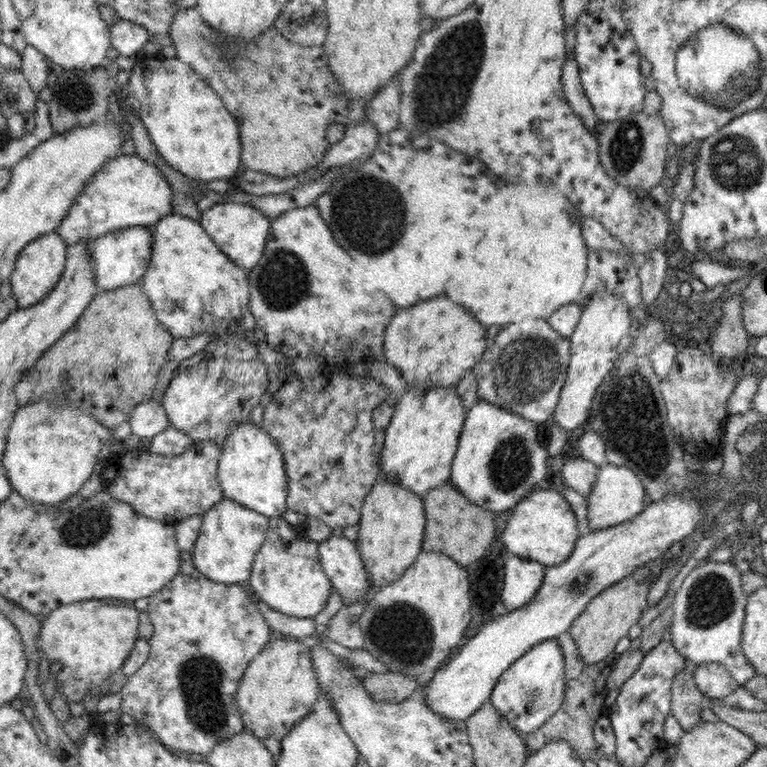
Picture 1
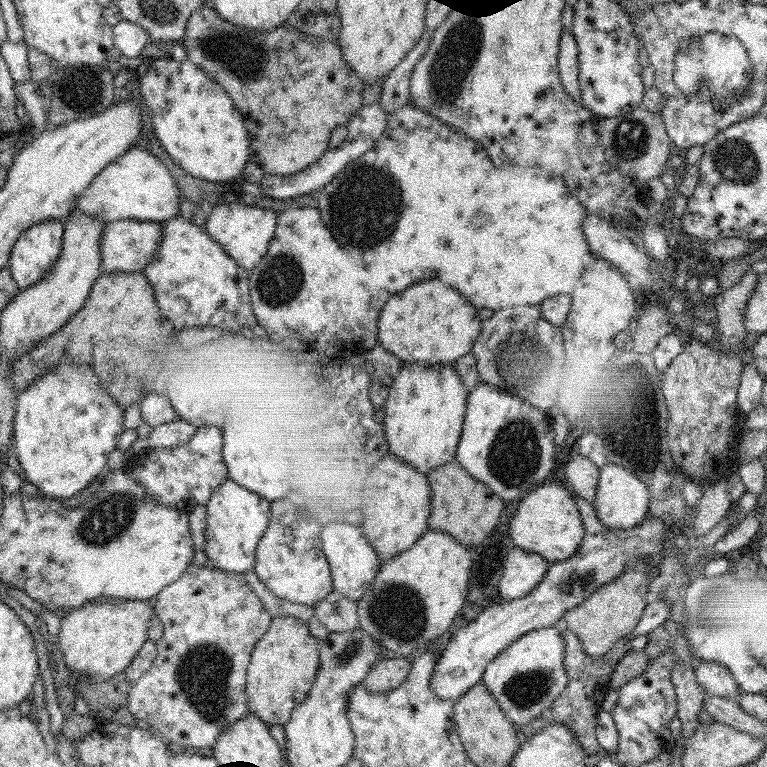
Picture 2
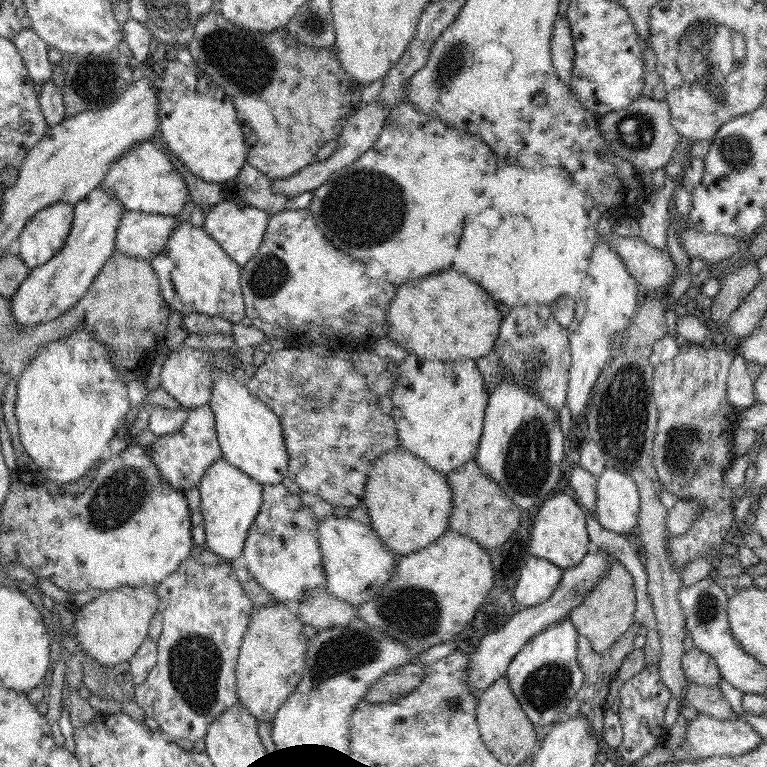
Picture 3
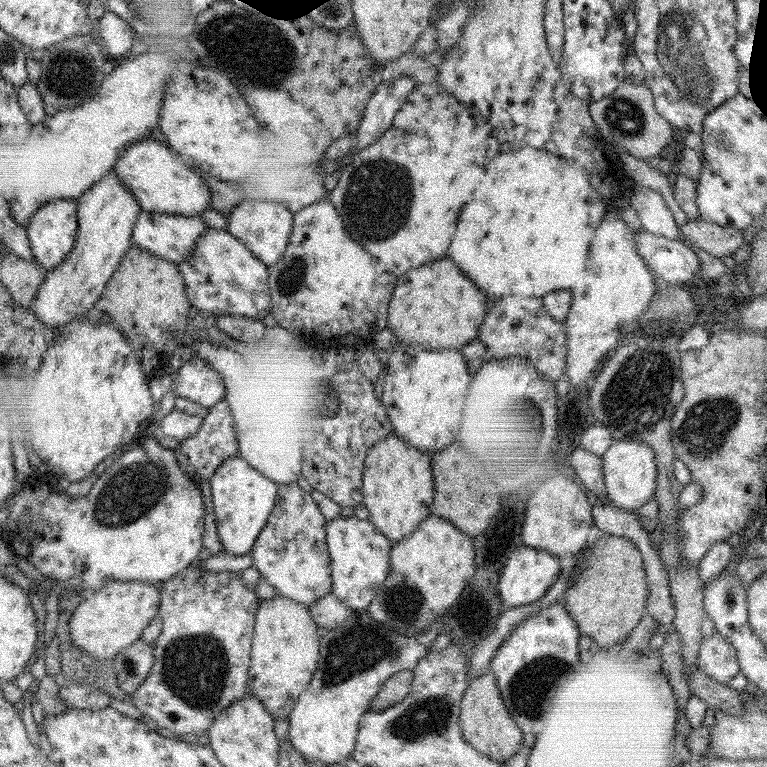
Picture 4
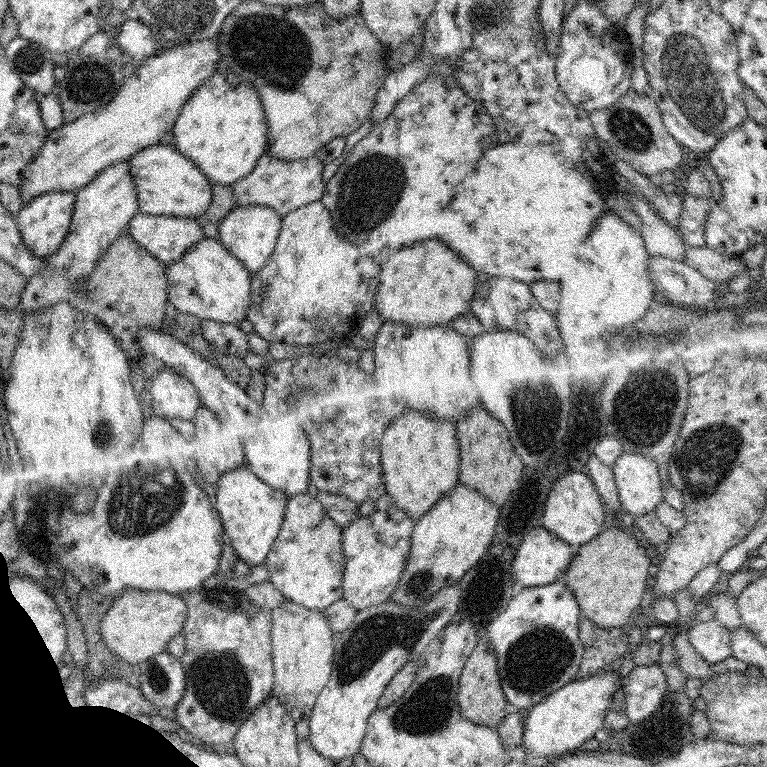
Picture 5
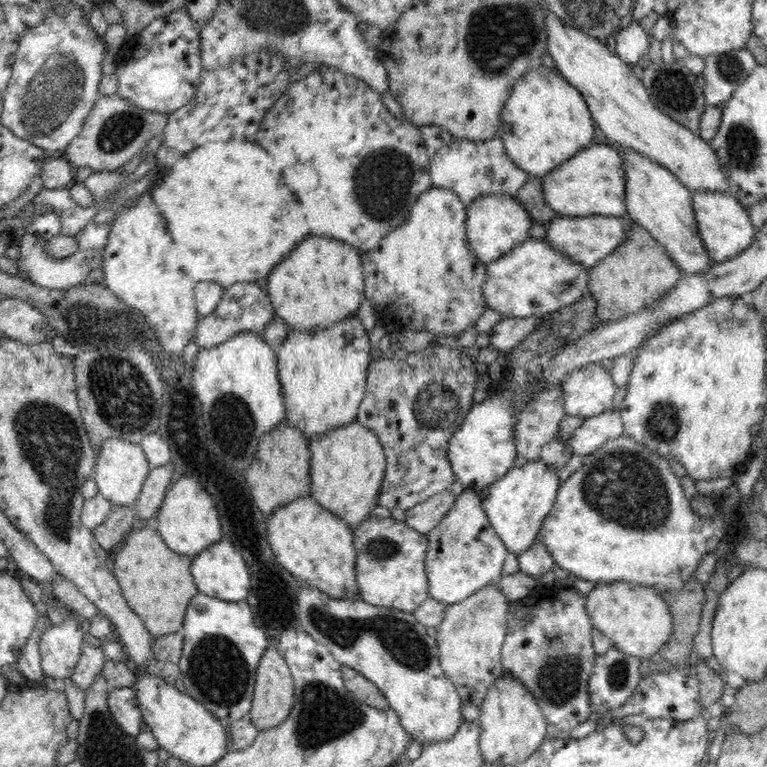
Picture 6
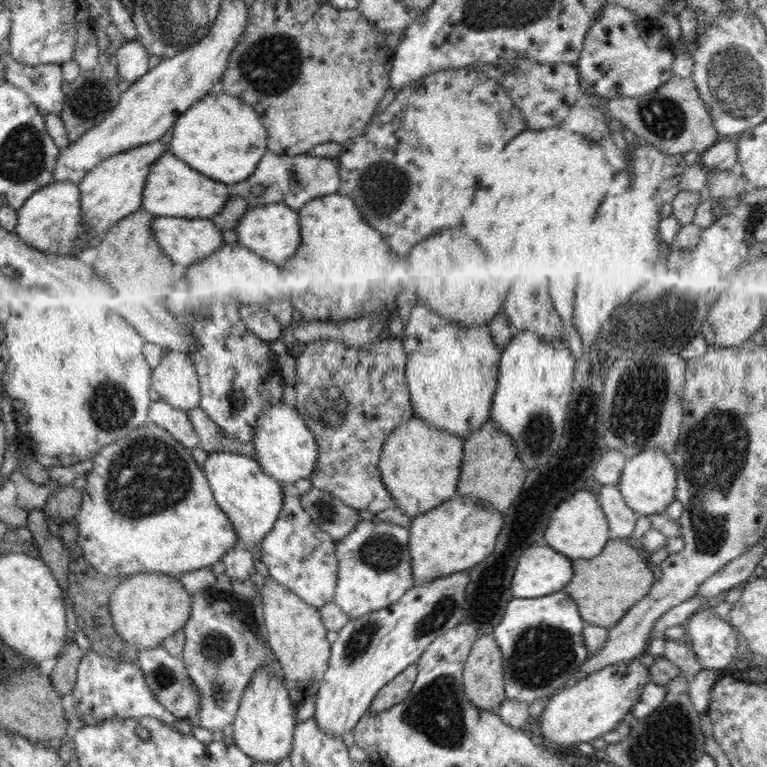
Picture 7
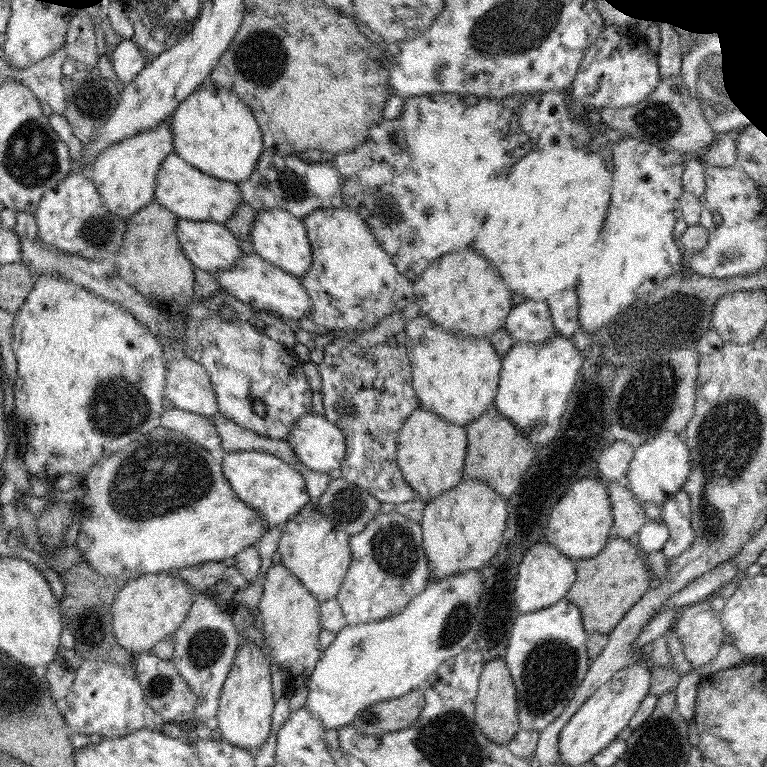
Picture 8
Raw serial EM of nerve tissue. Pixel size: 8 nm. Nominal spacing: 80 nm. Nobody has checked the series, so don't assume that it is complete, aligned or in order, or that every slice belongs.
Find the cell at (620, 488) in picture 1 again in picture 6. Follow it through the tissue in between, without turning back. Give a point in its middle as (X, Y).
(120, 468)

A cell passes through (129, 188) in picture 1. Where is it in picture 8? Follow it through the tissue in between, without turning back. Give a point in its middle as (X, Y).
(181, 189)

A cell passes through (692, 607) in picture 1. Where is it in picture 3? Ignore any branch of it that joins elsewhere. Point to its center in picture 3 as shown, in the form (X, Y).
(704, 606)

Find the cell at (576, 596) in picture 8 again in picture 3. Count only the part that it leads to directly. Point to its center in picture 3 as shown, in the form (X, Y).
(610, 609)

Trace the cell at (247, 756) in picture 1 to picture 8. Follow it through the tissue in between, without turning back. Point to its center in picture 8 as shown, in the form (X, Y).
(245, 709)

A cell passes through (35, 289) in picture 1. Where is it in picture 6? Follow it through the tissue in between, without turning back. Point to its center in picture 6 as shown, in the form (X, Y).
(723, 223)

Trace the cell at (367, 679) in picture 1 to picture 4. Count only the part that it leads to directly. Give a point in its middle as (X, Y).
(400, 685)

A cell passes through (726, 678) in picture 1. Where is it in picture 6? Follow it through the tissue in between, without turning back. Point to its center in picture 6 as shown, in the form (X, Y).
(60, 647)

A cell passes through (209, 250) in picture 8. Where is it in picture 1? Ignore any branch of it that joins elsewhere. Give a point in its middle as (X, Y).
(121, 260)

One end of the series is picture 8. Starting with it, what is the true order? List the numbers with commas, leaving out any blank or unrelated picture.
8, 7, 6, 5, 4, 3, 2, 1

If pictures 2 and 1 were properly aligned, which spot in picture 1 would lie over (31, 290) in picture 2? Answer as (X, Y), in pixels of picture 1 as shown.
(36, 301)

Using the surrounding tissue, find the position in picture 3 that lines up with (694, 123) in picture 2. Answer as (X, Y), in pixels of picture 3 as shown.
(694, 115)

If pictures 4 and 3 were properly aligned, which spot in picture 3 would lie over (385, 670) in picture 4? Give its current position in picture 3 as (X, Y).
(390, 669)

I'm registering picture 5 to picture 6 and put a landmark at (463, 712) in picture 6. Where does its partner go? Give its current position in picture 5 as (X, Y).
(311, 724)

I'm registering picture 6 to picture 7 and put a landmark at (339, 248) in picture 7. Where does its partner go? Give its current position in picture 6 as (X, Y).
(419, 245)

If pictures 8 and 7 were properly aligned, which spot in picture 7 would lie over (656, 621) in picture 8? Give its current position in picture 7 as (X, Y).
(664, 618)

